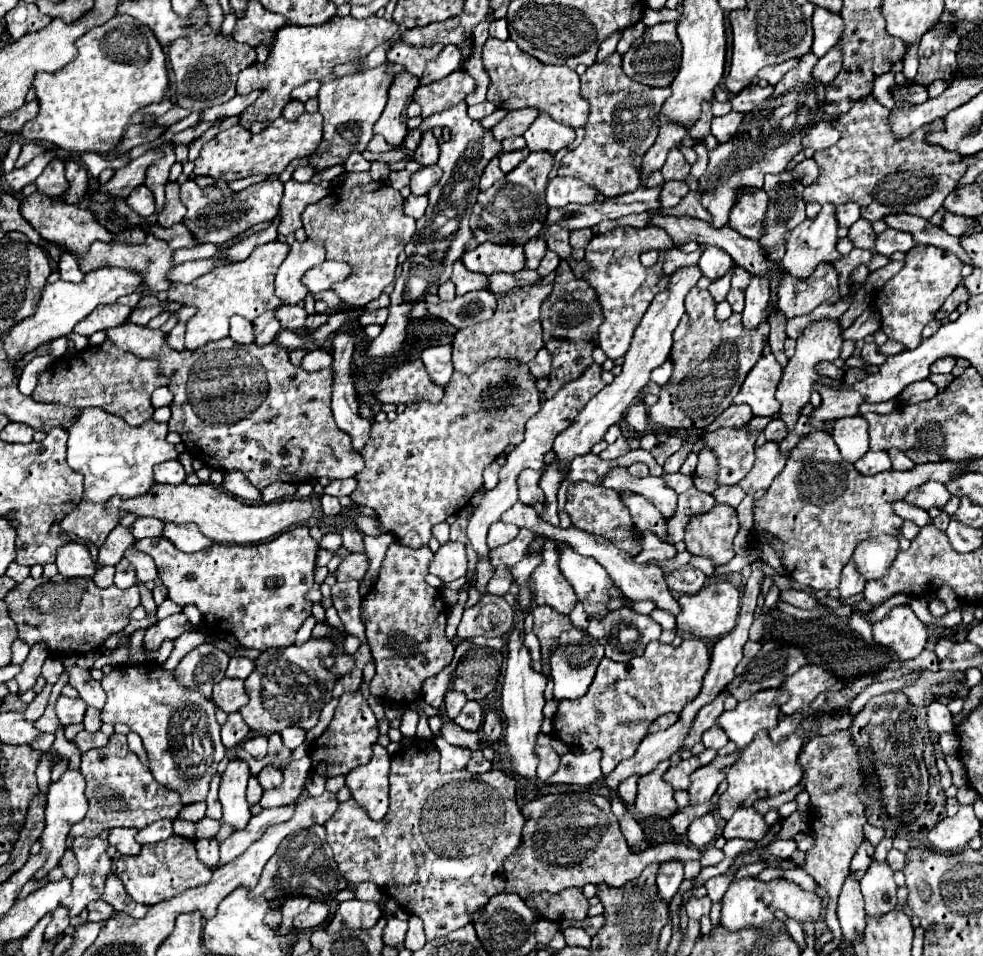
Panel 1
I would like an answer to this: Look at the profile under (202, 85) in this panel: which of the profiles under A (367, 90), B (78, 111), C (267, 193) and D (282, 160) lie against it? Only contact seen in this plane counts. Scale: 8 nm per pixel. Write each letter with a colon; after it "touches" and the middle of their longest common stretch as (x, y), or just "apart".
A: apart
B: touches (169, 67)
C: apart
D: apart

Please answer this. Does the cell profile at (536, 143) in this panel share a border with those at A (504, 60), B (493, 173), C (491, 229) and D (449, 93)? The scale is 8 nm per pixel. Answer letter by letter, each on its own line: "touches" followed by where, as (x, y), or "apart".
A: touches (556, 119)
B: apart
C: touches (542, 150)
D: apart

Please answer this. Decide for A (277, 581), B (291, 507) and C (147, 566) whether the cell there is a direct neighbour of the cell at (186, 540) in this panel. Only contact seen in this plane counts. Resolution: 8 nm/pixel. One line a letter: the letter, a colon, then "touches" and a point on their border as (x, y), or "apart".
A: touches (184, 551)
B: touches (196, 526)
C: apart

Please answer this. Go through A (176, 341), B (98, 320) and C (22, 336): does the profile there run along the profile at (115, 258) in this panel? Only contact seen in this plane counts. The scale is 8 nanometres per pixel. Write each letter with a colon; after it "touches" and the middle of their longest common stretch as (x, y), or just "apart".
A: apart
B: apart
C: touches (118, 267)

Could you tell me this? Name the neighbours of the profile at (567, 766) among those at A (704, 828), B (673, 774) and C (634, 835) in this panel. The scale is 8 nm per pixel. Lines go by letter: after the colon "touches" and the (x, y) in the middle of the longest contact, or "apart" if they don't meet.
A: apart
B: apart
C: apart

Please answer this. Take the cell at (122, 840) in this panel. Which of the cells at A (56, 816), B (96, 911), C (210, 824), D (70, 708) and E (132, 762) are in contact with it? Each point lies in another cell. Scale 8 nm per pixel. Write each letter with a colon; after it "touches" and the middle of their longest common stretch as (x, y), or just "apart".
A: apart
B: apart
C: apart
D: apart
E: touches (125, 827)

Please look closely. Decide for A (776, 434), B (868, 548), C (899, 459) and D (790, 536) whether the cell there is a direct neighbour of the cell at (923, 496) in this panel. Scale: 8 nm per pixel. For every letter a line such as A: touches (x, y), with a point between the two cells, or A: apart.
A: apart
B: apart
C: apart
D: touches (923, 484)

